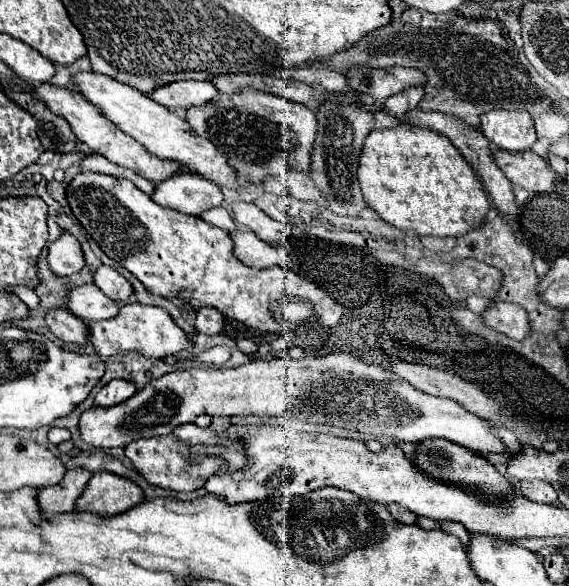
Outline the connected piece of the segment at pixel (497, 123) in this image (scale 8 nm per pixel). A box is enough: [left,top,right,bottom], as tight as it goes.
[481,109,535,151]

